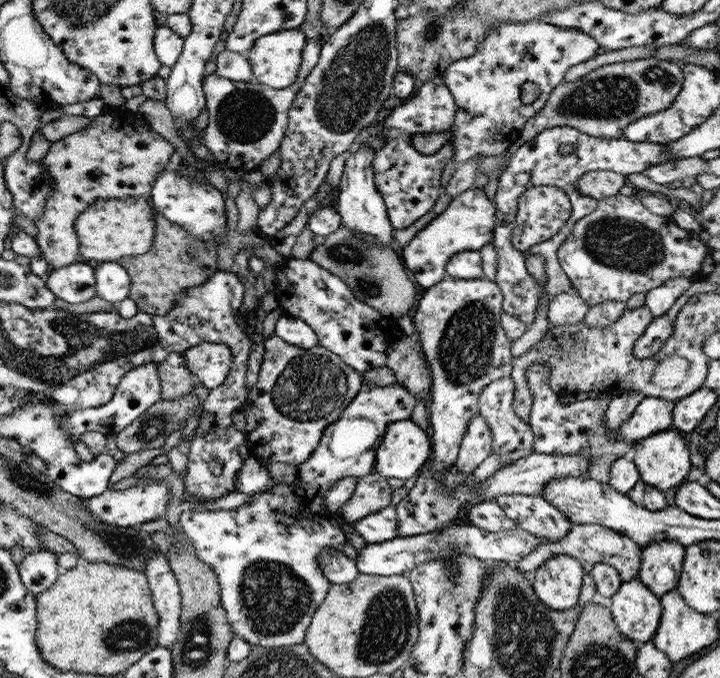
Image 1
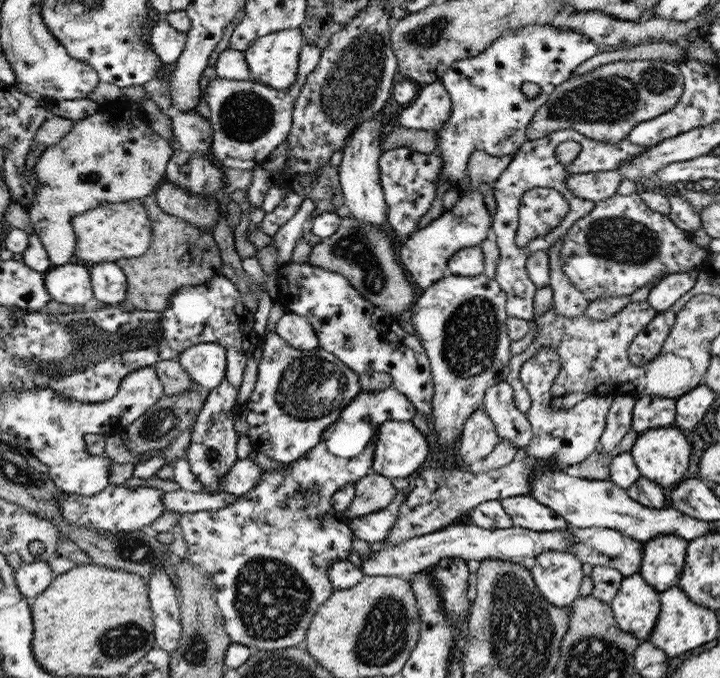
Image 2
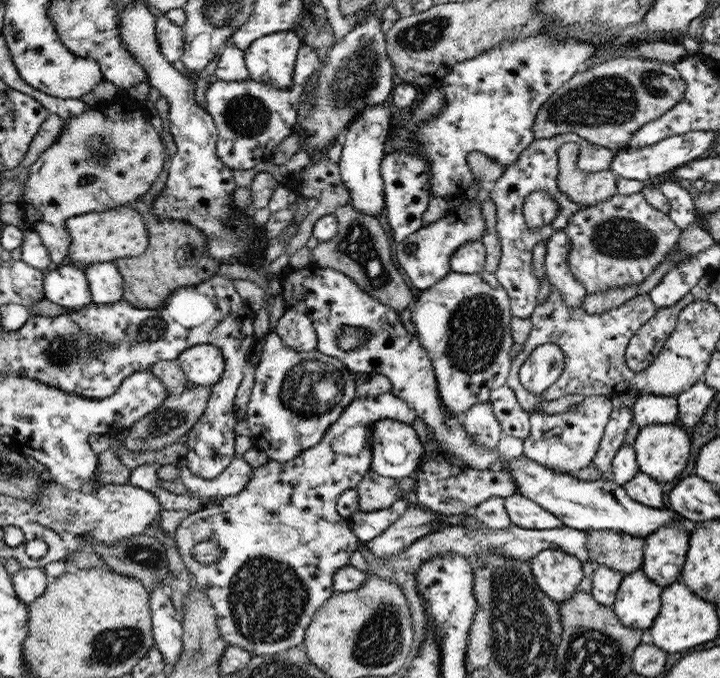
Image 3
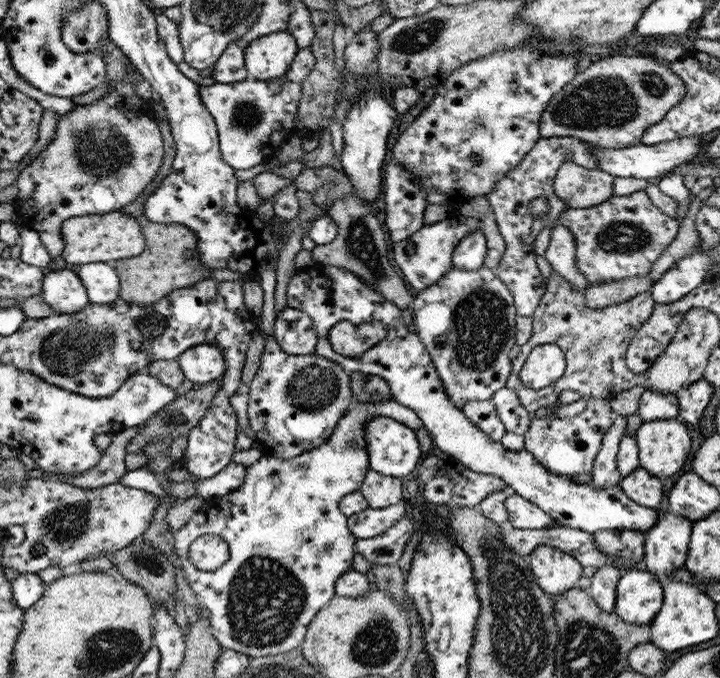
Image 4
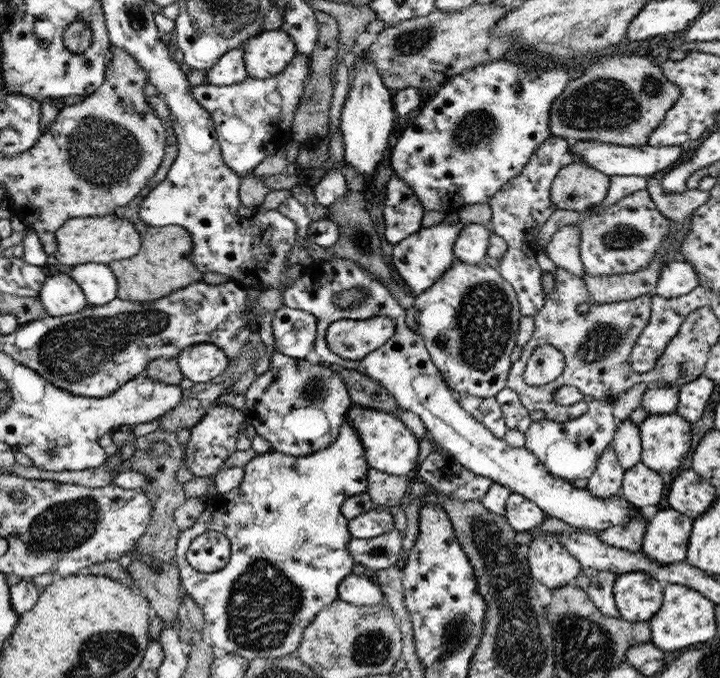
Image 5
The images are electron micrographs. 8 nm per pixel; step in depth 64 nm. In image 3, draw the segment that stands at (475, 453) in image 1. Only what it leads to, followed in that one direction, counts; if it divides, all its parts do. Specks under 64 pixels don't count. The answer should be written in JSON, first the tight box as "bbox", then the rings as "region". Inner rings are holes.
{"bbox":[462,402,504,448],"region":[[[489,402],[472,405],[462,416],[463,427],[475,443],[496,448],[504,434]]]}

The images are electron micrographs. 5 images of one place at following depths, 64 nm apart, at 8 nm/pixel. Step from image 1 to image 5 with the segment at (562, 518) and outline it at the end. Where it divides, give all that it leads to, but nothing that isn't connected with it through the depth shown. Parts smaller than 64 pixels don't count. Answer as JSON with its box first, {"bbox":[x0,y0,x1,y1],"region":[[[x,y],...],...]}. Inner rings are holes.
{"bbox":[505,493,547,532],"region":[[[513,493],[505,505],[505,517],[517,532],[529,531],[544,522],[547,514],[534,502]]]}

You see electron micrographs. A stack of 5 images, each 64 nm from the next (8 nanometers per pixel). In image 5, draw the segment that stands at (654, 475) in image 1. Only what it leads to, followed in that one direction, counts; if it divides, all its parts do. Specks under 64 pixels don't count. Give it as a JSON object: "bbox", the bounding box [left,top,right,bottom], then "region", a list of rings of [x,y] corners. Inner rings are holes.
{"bbox":[639,413,692,474],"region":[[[678,413],[648,415],[639,425],[641,461],[660,474],[678,470],[692,448],[692,423]]]}

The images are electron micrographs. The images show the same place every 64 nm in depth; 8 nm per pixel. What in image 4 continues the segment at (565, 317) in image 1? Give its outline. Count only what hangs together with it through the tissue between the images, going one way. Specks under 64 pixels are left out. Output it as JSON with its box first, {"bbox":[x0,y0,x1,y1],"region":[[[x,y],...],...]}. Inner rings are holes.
{"bbox":[544,226,588,294],"region":[[[566,226],[553,228],[544,258],[553,272],[561,274],[562,278],[572,286],[572,290],[585,294],[588,282],[580,269],[576,268],[576,239]]]}

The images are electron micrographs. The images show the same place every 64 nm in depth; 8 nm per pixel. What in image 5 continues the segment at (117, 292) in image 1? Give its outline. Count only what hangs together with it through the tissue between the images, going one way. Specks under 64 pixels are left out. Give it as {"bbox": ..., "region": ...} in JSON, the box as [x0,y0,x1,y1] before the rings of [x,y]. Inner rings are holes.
{"bbox":[68,263,118,305],"region":[[[87,263],[72,267],[68,272],[78,287],[85,293],[89,305],[104,305],[117,299],[116,288],[118,282],[114,278],[113,270],[106,264]]]}

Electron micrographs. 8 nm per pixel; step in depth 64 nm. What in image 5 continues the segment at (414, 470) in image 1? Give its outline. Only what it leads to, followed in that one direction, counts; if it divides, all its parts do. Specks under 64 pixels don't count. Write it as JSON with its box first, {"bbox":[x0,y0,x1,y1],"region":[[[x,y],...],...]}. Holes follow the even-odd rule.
{"bbox":[347,404,419,475],"region":[[[354,404],[347,412],[347,422],[353,426],[360,437],[365,450],[365,457],[370,467],[391,475],[407,475],[410,470],[417,467],[419,455],[419,438],[404,424],[404,421],[394,414],[378,409],[370,409]]]}

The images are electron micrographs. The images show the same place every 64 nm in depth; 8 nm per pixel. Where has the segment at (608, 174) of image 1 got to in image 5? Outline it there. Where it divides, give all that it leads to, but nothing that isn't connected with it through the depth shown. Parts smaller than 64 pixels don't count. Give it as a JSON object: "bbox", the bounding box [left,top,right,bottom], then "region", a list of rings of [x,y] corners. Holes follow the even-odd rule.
{"bbox":[550,163,611,211],"region":[[[583,163],[563,166],[553,178],[550,200],[560,210],[583,211],[599,205],[607,195],[611,177]]]}

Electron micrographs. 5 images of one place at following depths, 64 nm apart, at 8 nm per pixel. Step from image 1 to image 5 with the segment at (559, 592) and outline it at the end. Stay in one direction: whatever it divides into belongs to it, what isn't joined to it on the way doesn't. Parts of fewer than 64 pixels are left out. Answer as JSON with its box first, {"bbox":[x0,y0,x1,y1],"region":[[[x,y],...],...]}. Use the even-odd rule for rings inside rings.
{"bbox":[525,534,583,590],"region":[[[553,534],[535,536],[525,552],[532,576],[550,590],[573,584],[583,568]]]}

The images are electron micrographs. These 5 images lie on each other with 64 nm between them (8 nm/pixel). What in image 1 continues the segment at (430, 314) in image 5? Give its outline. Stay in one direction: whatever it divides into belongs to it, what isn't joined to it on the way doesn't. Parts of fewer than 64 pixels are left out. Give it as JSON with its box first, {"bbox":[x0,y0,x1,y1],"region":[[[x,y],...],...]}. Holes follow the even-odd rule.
{"bbox":[413,277,513,485],"region":[[[447,277],[431,288],[421,290],[422,296],[419,298],[418,306],[414,312],[413,323],[422,342],[422,350],[425,358],[430,363],[432,369],[431,398],[429,409],[429,421],[434,439],[434,460],[432,461],[432,476],[435,481],[444,485],[440,476],[444,472],[453,470],[459,446],[465,436],[465,432],[474,415],[479,414],[478,399],[482,389],[495,380],[510,377],[513,365],[511,356],[510,337],[502,328],[501,316],[503,315],[502,292],[496,286],[494,281],[485,279],[476,280],[458,280]]]}

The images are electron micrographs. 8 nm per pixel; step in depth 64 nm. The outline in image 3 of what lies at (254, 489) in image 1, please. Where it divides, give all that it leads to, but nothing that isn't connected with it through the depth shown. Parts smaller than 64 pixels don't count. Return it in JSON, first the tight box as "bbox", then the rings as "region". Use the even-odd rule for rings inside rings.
{"bbox":[179,456,253,498],"region":[[[238,456],[232,459],[222,474],[210,480],[204,480],[192,474],[183,463],[179,464],[179,467],[182,484],[188,488],[193,496],[206,498],[236,496],[244,490],[253,471],[253,467]]]}

